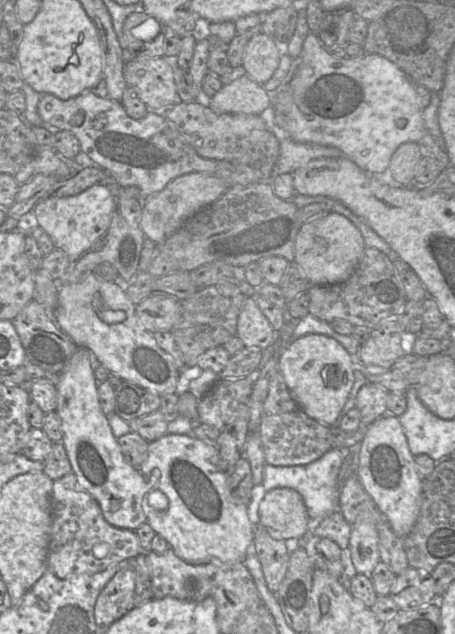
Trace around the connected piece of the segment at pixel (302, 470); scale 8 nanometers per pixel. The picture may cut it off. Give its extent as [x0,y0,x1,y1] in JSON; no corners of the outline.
[262,448,344,519]

